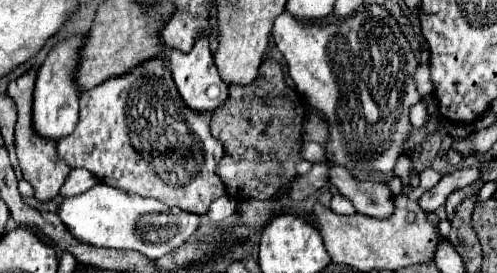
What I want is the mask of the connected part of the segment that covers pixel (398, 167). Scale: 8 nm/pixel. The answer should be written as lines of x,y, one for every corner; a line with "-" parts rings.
406,155
398,157
398,161
396,161
396,165
394,165
394,173
402,179
404,185
410,183
410,171
412,171
412,163
408,161
408,157
406,157

